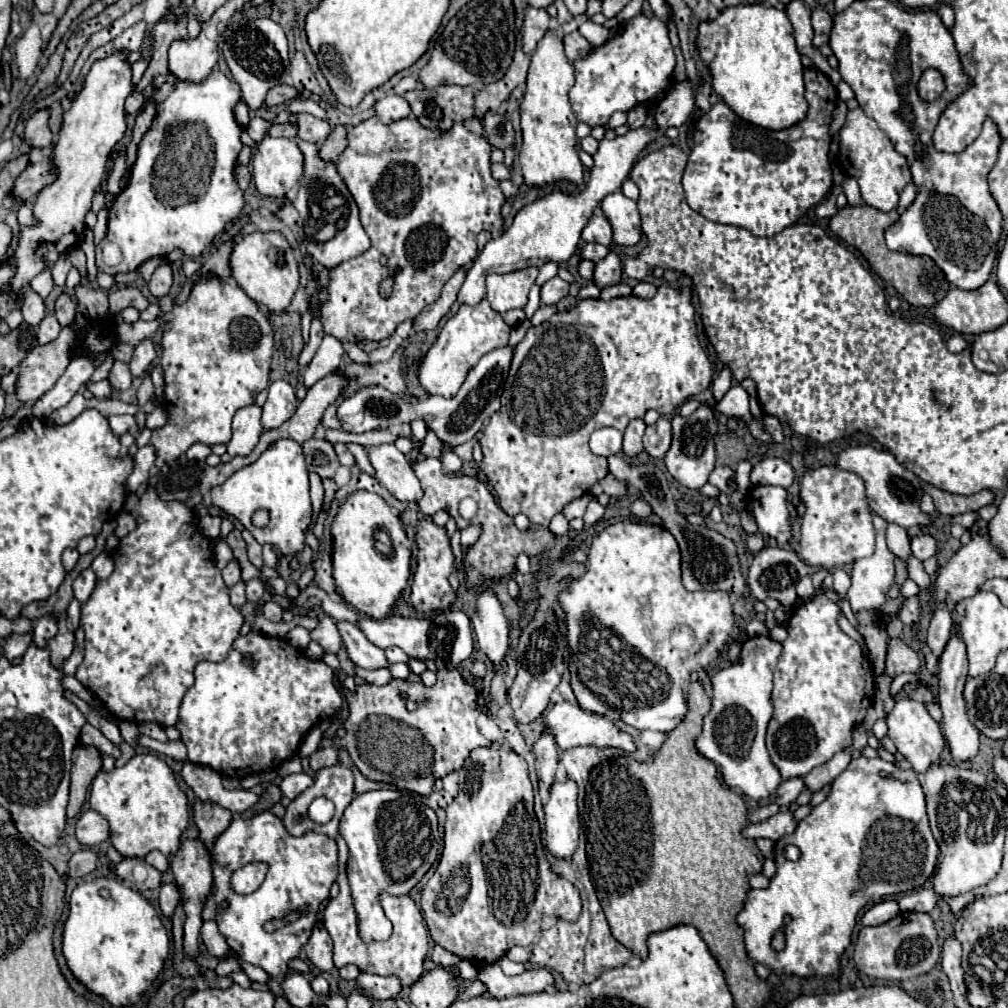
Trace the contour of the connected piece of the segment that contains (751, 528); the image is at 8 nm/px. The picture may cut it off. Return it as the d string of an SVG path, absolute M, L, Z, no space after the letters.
M744 510L741 513L740 518L741 518L741 526L747 534L754 534L758 531L756 521L750 511Z

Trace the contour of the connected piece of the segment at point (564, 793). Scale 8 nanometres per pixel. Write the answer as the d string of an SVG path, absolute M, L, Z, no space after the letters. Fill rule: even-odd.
M553 783L545 812L545 847L553 857L571 861L579 839L579 809L577 783Z

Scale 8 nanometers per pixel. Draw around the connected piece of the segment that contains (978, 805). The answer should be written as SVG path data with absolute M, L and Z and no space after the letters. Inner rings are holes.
M931 765L927 773L919 773L919 783L927 797L931 831L941 851L931 889L939 897L955 897L987 885L999 873L1003 859L1003 797L989 787L983 773L953 765Z

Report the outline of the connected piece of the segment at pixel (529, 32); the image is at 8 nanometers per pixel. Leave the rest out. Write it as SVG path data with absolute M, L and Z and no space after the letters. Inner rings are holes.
M527 7L525 21L523 21L523 51L533 53L539 39L543 39L545 31L551 29L551 25L553 25L553 21L545 9Z

